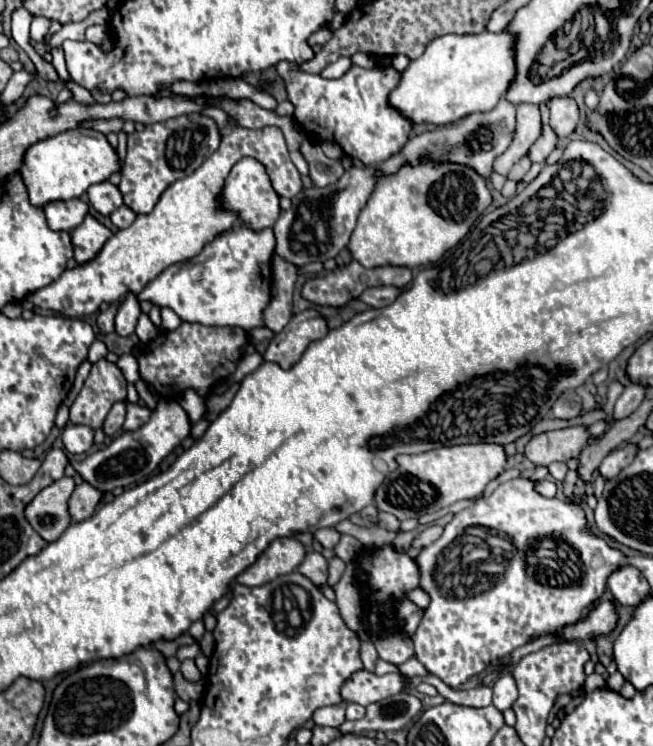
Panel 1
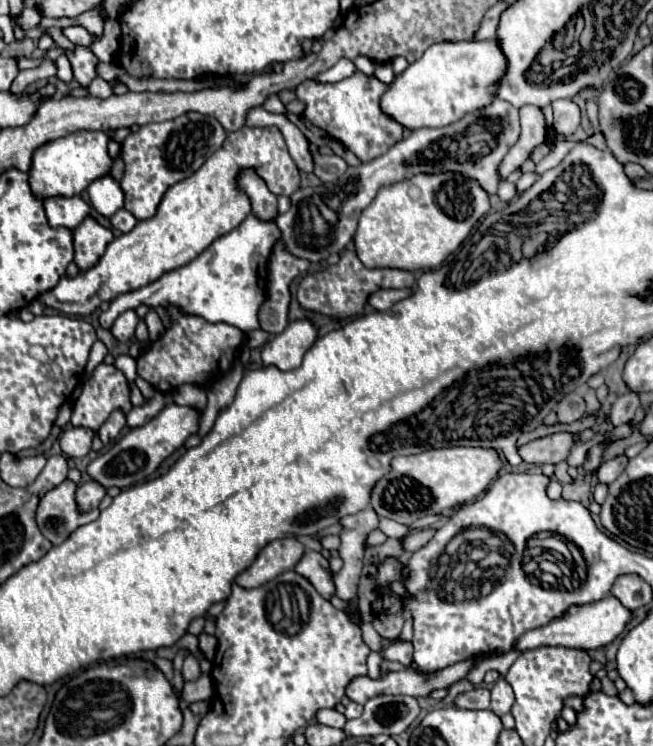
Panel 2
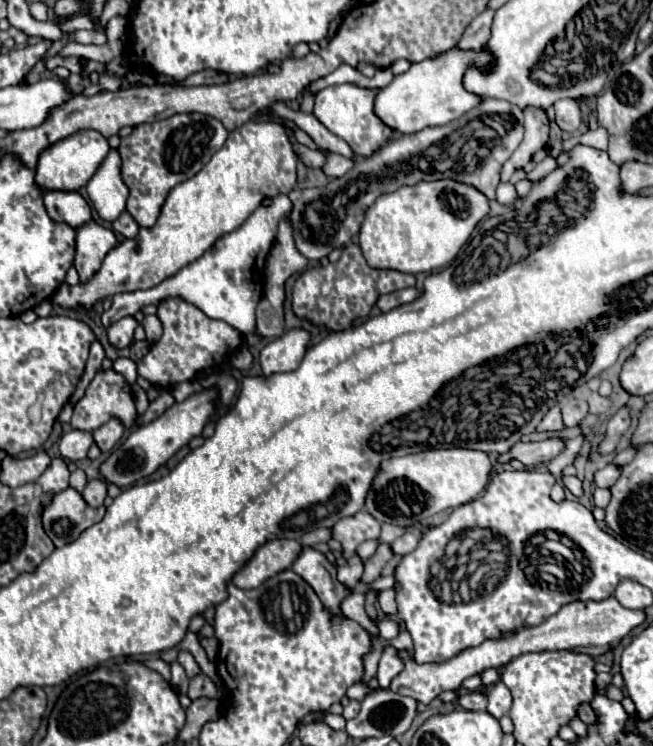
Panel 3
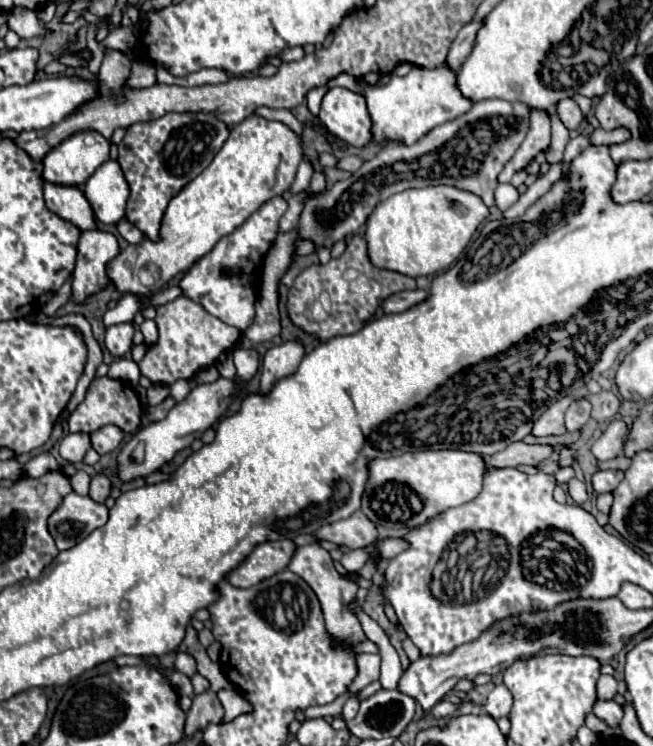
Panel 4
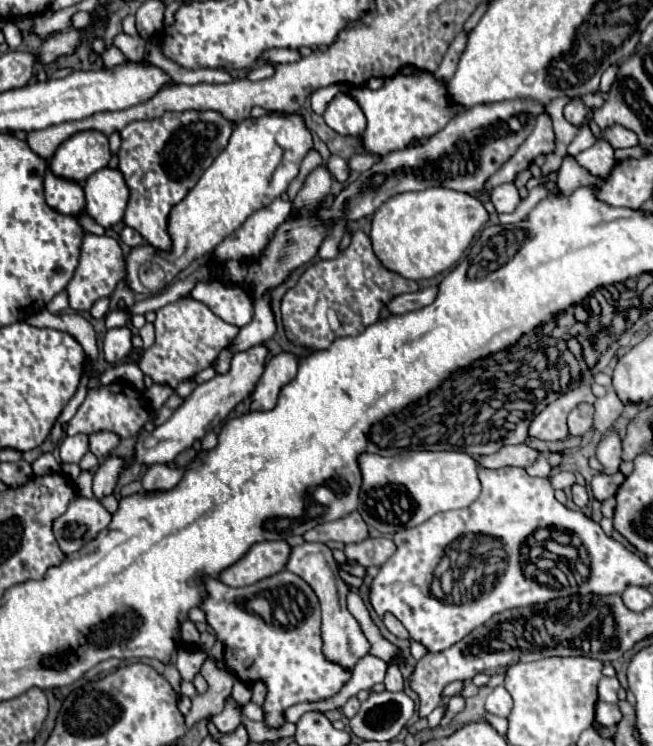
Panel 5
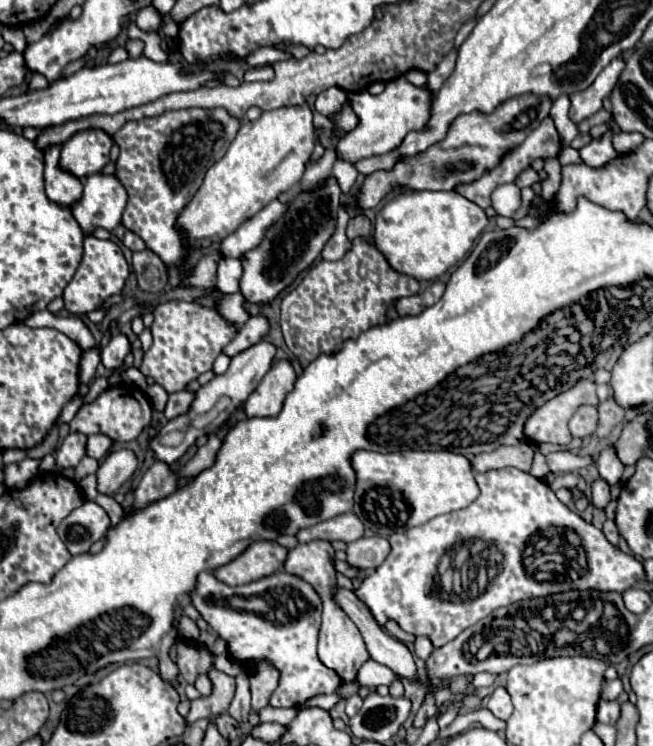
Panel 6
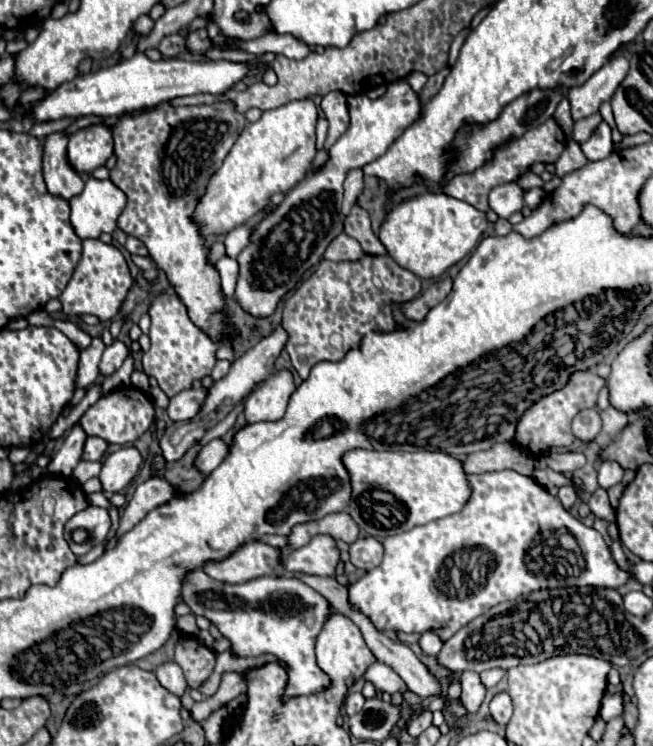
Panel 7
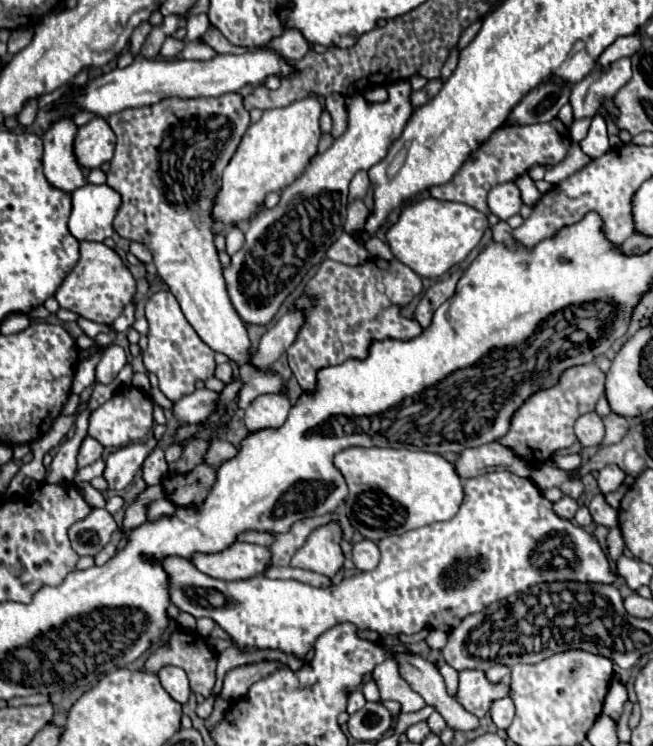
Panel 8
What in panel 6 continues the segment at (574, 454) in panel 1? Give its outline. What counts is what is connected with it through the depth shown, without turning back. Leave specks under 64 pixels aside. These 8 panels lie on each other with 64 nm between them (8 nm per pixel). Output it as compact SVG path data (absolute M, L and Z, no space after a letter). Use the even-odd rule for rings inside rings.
M524 442L524 444L516 444L516 446L500 446L498 450L494 450L490 454L478 454L472 460L472 468L476 472L486 472L486 470L514 466L518 470L528 472L532 458L534 458L534 450L530 448L530 444Z

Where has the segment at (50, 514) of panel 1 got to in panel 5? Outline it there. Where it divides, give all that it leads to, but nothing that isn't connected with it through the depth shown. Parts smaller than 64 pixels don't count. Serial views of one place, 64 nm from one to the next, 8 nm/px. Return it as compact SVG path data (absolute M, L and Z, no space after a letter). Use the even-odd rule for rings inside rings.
M76 496L76 500L68 504L68 510L52 524L60 550L64 554L80 550L88 540L92 540L110 524L110 518L110 512L96 498Z

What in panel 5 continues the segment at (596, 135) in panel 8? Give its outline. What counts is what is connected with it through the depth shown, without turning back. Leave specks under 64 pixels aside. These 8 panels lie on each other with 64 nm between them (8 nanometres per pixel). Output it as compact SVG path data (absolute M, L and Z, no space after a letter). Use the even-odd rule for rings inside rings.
M596 140L596 144L576 156L576 162L596 178L608 178L614 168L614 148L606 140Z

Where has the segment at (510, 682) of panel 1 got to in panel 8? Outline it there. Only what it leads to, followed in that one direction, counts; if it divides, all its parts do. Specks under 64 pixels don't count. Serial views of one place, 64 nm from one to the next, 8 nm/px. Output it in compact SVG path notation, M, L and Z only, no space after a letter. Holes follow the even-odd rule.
M508 696L494 700L492 708L490 708L490 716L492 716L492 720L498 728L506 730L512 724L512 718L514 718L514 702Z

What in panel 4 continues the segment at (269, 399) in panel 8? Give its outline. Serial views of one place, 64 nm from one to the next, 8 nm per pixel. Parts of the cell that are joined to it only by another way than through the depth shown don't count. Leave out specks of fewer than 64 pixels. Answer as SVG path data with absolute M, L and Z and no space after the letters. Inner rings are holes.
M288 340L268 348L266 354L262 356L260 392L268 392L276 380L294 374L302 356L304 356L304 348L296 340Z

